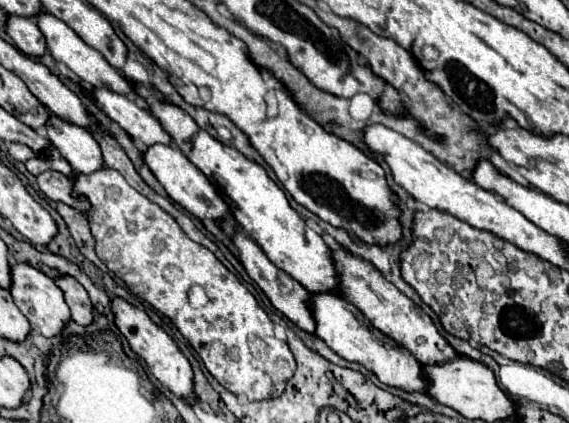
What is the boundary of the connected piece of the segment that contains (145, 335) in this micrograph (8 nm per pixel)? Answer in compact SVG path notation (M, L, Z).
M113 296L111 298L111 310L115 312L115 324L119 328L119 332L127 338L131 350L141 356L151 374L165 386L169 388L175 396L181 396L181 398L187 398L191 400L193 398L193 370L191 370L191 364L189 360L181 354L181 350L175 346L175 342L139 308L135 308L133 304L125 302L123 298L117 298Z

